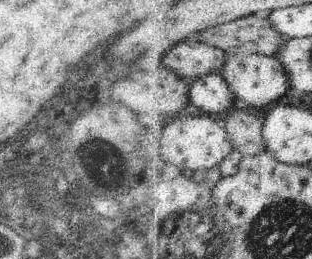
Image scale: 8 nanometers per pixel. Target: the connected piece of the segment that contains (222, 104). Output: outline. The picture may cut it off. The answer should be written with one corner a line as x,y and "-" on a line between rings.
210,74
192,82
191,93
193,110
200,109
206,114
226,113
234,108
235,93
232,91
230,82
222,74

